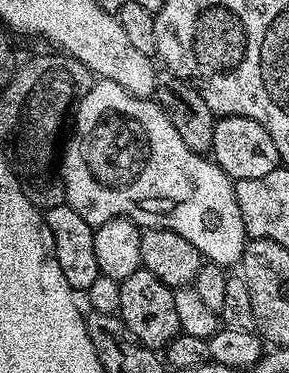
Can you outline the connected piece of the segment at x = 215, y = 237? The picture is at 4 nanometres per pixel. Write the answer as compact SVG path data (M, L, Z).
M98 80L87 89L85 94L77 99L76 109L72 114L72 122L73 118L74 131L71 132L70 139L67 142L65 139L64 149L60 154L62 186L66 190L65 205L72 207L76 212L80 212L80 216L84 216L84 220L88 220L88 224L95 228L103 226L103 224L113 218L130 218L139 228L171 230L180 236L184 236L184 240L188 240L188 244L195 246L202 254L203 259L215 262L217 266L231 268L230 266L237 267L241 263L242 253L248 239L246 237L246 229L244 228L244 220L240 216L240 206L236 204L234 182L206 154L198 154L184 144L179 133L176 132L176 129L174 129L171 121L168 120L168 116L165 115L157 101L136 96L132 92L120 88L120 84L115 82Z

